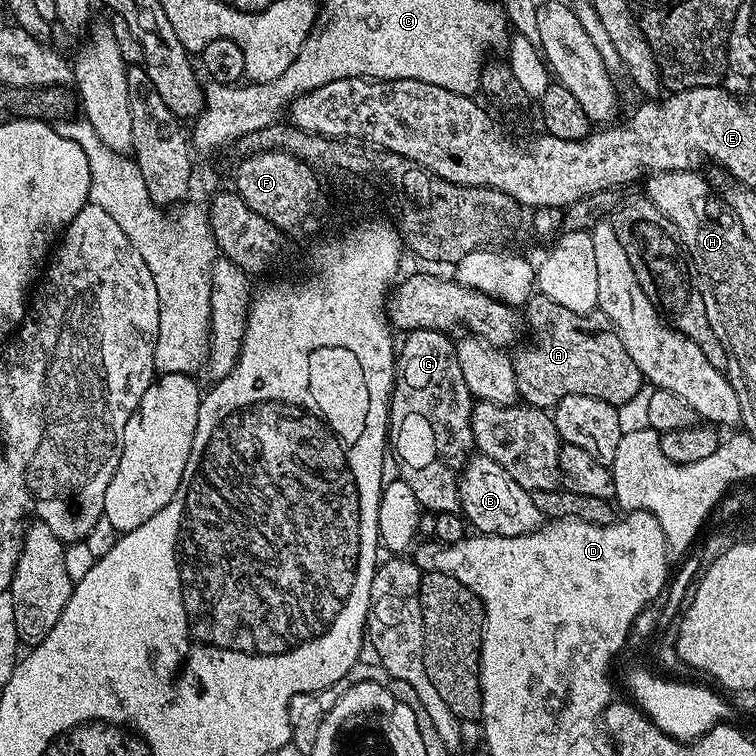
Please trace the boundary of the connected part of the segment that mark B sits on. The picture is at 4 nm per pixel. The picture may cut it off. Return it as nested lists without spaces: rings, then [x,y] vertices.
[[[483,454],[473,455],[463,469],[458,481],[458,508],[463,519],[471,527],[473,524],[477,533],[486,536],[524,536],[527,532],[535,532],[542,523],[532,493],[518,486],[505,468]]]

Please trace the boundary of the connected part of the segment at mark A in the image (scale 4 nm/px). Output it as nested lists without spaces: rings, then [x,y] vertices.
[[[539,294],[529,295],[526,303],[528,303],[528,320],[526,316],[528,345],[525,348],[517,347],[516,357],[511,357],[510,360],[513,374],[516,375],[516,391],[525,405],[552,410],[555,409],[557,402],[567,396],[589,396],[619,406],[634,398],[642,387],[642,377],[638,366],[634,366],[634,358],[626,354],[626,346],[622,346],[615,332],[611,330],[583,332],[582,329],[575,328],[572,325],[574,314],[566,310],[566,306],[558,306],[558,302]]]

